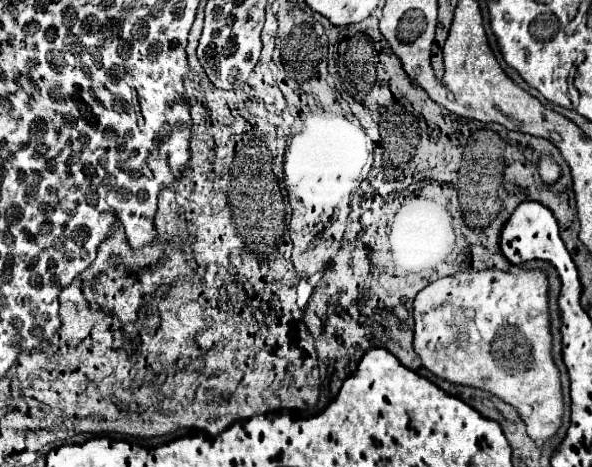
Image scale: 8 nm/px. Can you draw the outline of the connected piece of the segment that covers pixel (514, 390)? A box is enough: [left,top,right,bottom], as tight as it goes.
[413,269,563,445]

